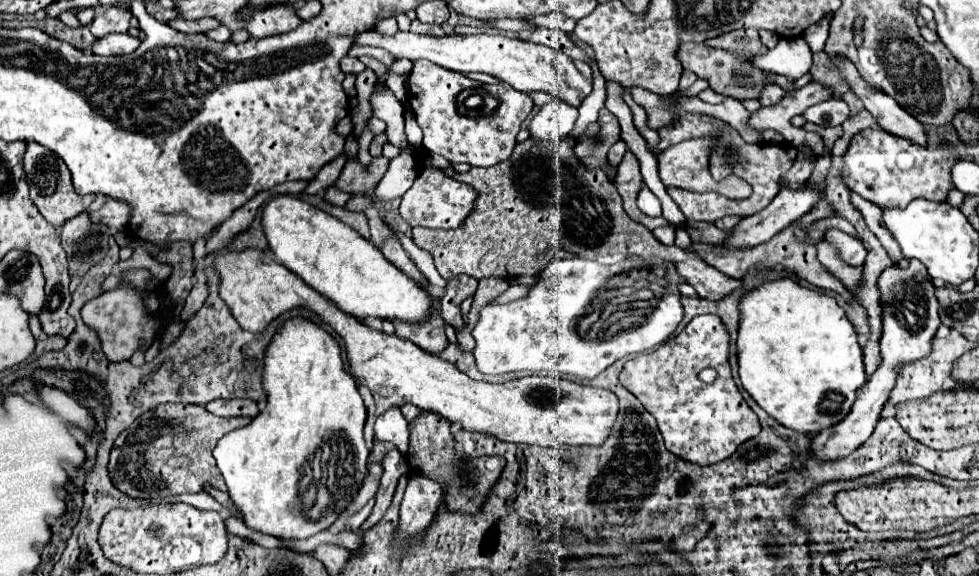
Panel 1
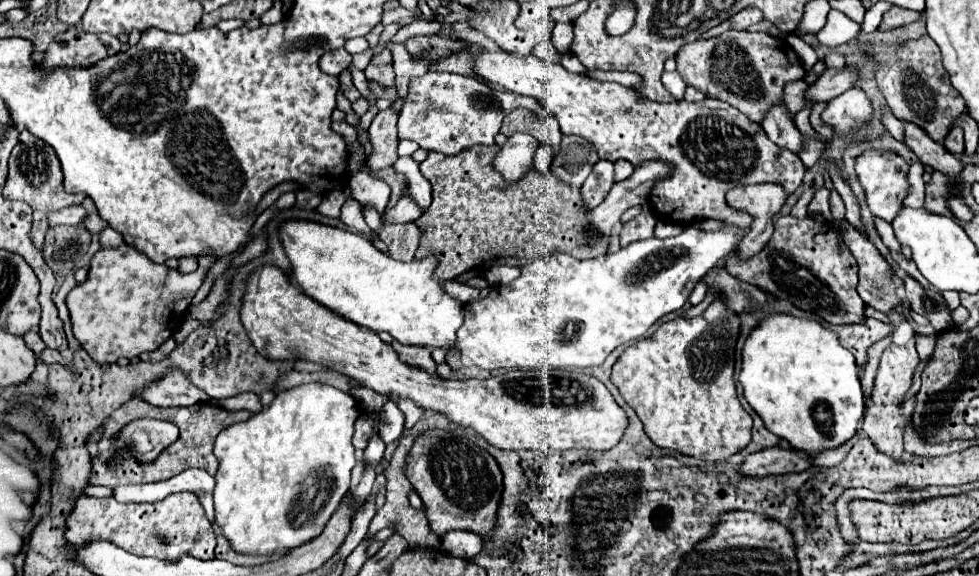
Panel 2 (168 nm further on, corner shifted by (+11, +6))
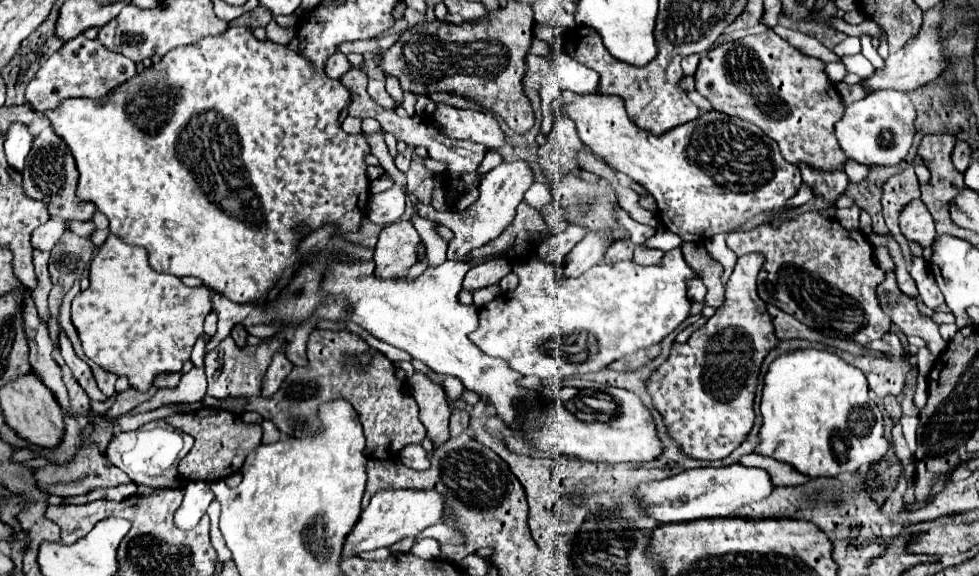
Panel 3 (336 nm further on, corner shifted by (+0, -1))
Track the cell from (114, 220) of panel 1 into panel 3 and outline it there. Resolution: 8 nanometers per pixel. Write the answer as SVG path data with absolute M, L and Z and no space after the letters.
M50 218L44 226L32 232L32 246L38 250L52 250L64 232L68 232L68 222Z

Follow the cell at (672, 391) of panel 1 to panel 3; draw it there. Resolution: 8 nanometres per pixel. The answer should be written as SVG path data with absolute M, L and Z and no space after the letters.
M760 252L740 256L726 284L726 298L722 306L716 308L716 314L702 328L692 332L688 342L674 342L666 362L662 362L646 380L646 390L666 424L668 436L680 444L682 452L688 458L724 460L748 438L748 432L754 426L756 414L752 404L758 388L758 370L768 350L774 348L778 342L770 316L766 312L766 304L756 292L756 276L762 270L762 264L764 256Z

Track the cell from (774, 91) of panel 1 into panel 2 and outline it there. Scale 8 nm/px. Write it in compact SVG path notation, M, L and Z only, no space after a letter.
M785 105L771 107L771 111L763 119L761 127L777 147L789 149L795 155L799 155L805 149L805 139L799 133L799 129L795 127L795 123L791 121L789 109Z

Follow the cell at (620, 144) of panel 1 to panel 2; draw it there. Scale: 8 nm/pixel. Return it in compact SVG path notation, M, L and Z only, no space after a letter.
M597 161L593 165L593 171L589 173L587 181L581 185L581 199L585 209L593 209L599 205L611 187L615 185L615 173L613 173L613 163L611 161Z

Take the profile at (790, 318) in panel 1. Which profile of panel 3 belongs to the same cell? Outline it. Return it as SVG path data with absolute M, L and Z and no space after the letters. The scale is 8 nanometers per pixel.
M796 348L784 352L770 364L764 376L764 390L760 404L764 424L760 430L760 446L756 448L756 452L772 456L780 462L788 462L798 472L808 474L810 478L838 476L876 464L880 458L884 458L888 442L884 438L882 412L876 406L876 402L870 400L868 392L870 388L864 372L844 362L832 352L816 348Z

